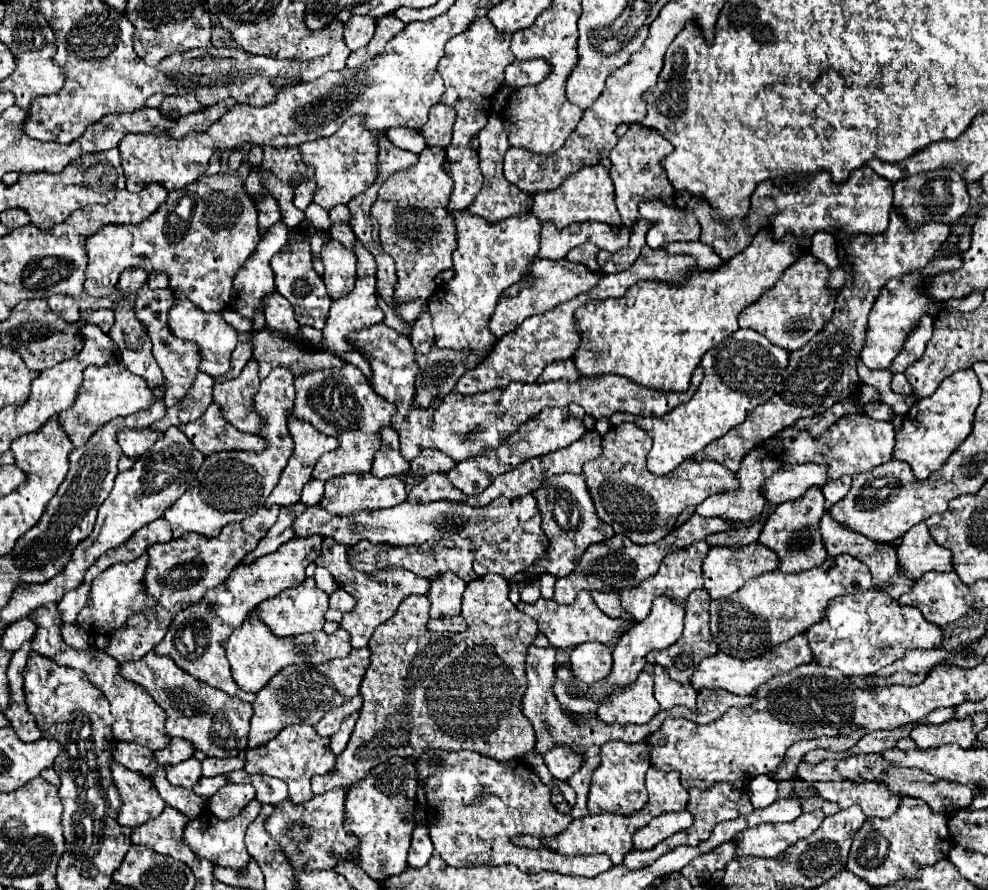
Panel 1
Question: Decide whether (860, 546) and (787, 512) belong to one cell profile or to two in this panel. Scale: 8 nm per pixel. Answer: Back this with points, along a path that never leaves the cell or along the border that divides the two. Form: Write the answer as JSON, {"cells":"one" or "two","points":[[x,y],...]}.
{"cells":"two","points":[[826,509],[823,512],[819,526],[822,534],[822,541],[825,545],[825,552],[827,552],[827,556]]}

